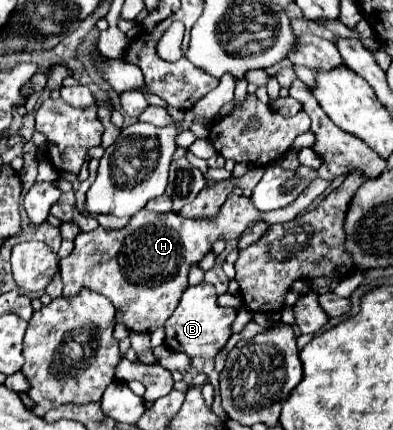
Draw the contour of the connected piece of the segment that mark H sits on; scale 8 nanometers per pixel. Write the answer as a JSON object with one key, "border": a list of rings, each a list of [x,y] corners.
{"border":[[[325,179],[313,181],[295,203],[281,209],[277,215],[271,215],[271,211],[261,215],[249,197],[237,197],[233,193],[225,201],[225,207],[221,207],[221,215],[217,215],[219,219],[213,219],[213,223],[205,223],[205,219],[185,219],[173,211],[153,213],[143,209],[133,215],[133,219],[123,229],[113,231],[97,227],[91,233],[79,233],[75,237],[73,253],[59,261],[65,283],[63,295],[73,295],[81,287],[89,287],[95,293],[105,295],[115,305],[115,309],[123,311],[127,329],[153,333],[155,329],[161,329],[173,315],[183,291],[189,285],[189,267],[199,263],[201,257],[211,251],[211,245],[217,239],[239,239],[255,219],[263,219],[267,223],[291,221],[297,217],[297,213],[305,211],[329,185],[331,181]]]}

